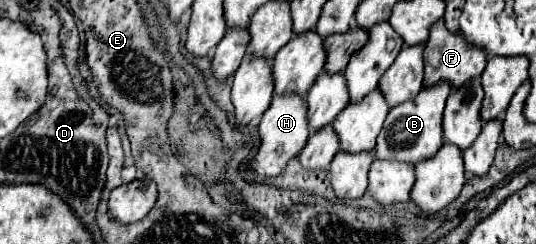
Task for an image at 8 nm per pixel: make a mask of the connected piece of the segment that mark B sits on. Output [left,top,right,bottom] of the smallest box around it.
[377,80,449,164]

